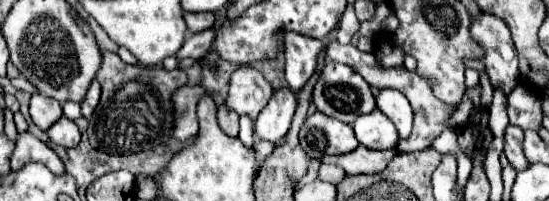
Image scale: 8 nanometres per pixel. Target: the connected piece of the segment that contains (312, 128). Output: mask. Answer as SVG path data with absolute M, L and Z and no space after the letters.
M321 112L307 116L301 126L299 142L311 158L321 158L323 154L347 154L359 146L353 128Z

